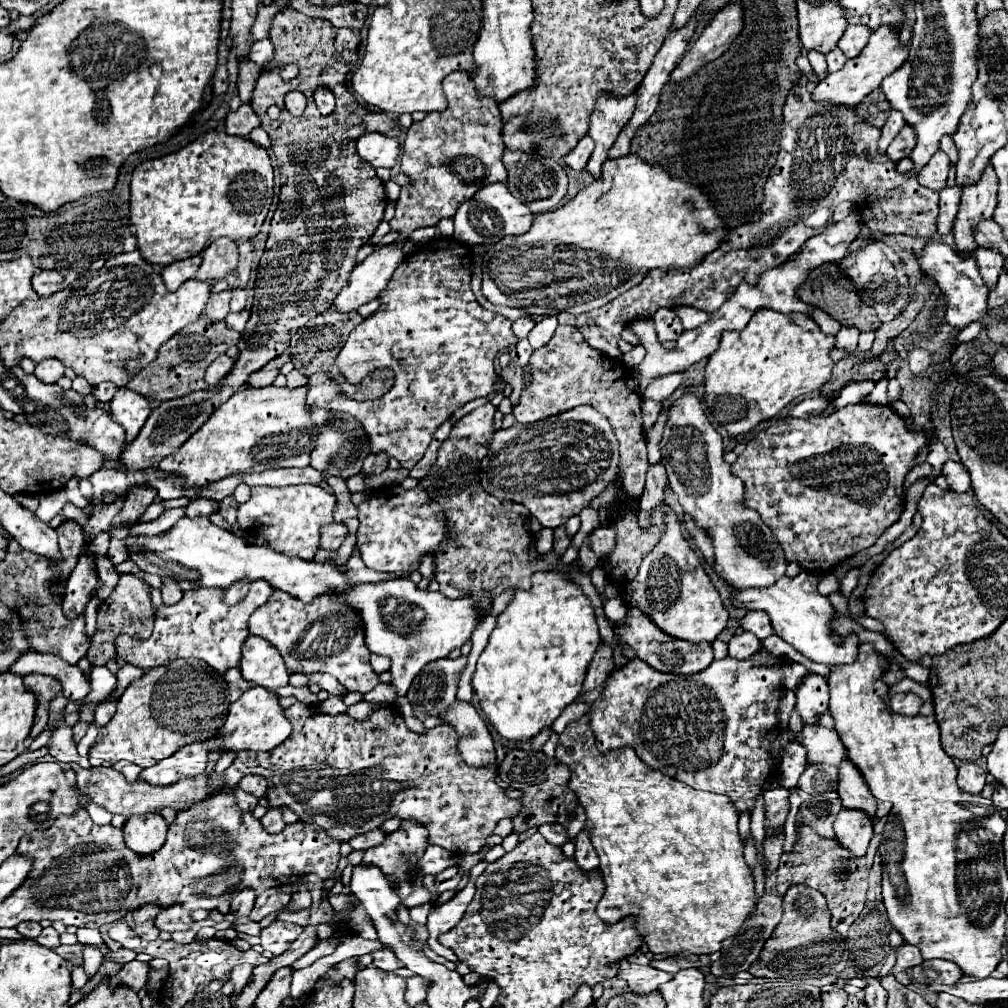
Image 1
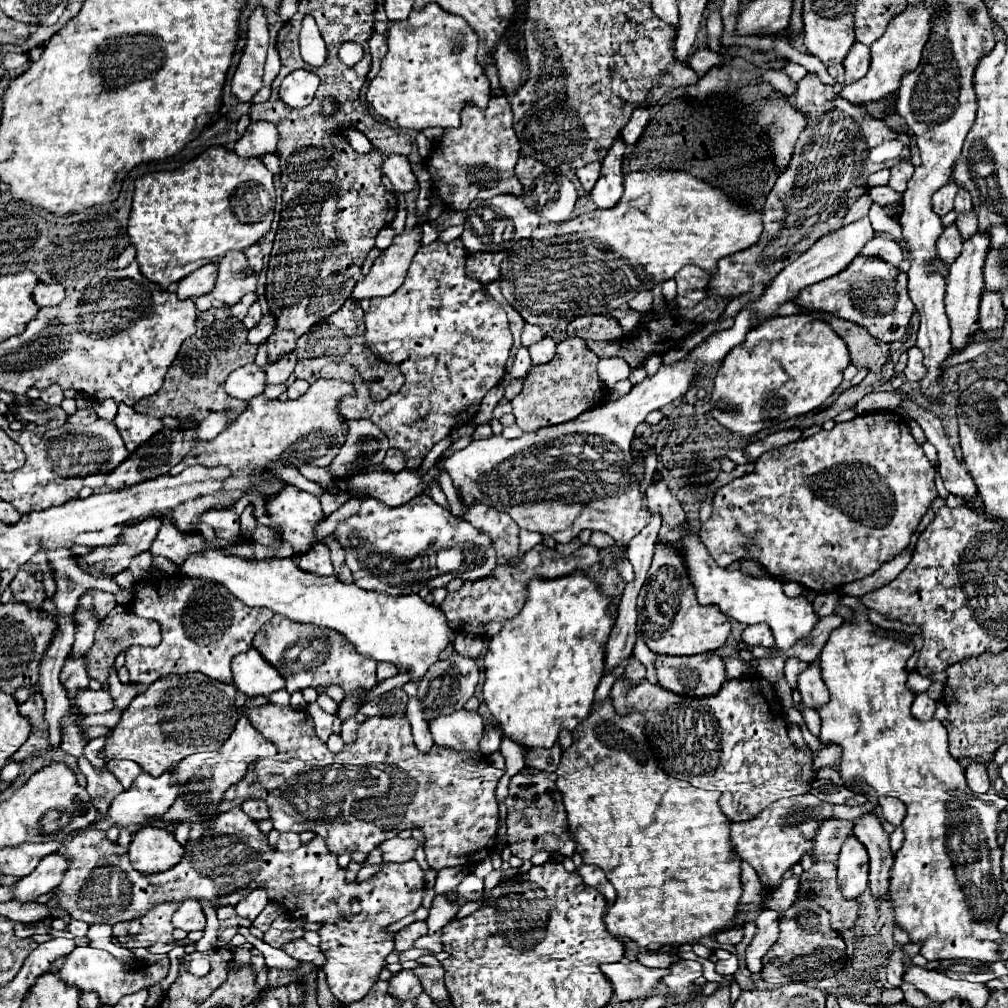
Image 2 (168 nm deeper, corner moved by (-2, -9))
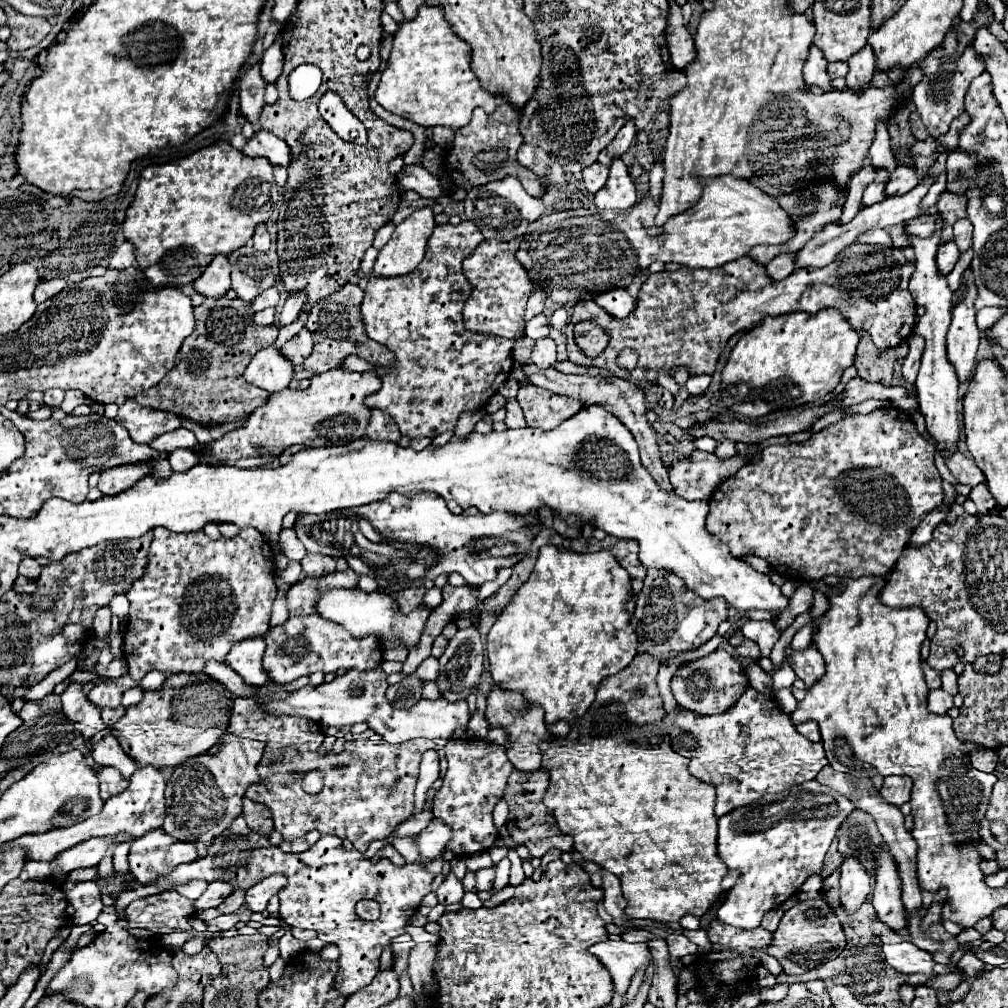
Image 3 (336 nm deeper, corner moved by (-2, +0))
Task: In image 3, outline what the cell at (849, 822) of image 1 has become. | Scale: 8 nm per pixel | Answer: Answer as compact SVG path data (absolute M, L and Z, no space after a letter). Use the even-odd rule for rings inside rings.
M858 855L844 859L840 867L840 901L848 913L856 911L872 891L872 879Z

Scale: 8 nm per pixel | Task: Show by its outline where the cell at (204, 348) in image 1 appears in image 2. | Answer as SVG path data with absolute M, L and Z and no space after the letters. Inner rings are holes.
M210 308L206 312L200 312L196 318L196 324L198 324L196 334L182 344L180 354L176 356L174 364L168 368L168 374L160 392L134 404L136 412L148 414L154 418L172 416L180 420L194 418L202 422L210 412L226 410L228 424L232 424L246 410L248 402L228 396L224 392L224 382L230 372L234 372L236 368L244 364L254 362L258 346L246 340L248 330L238 318L230 316L228 308Z

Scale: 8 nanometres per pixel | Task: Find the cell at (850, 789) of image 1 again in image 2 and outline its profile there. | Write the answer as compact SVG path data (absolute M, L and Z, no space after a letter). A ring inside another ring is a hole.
M864 814L856 820L854 836L866 848L870 856L870 892L872 896L888 900L890 888L890 868L894 864L894 854L888 844L888 834L884 832L878 816Z

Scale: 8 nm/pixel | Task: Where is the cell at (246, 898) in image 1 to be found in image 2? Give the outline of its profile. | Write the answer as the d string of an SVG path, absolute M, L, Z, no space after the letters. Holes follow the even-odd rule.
M256 888L254 892L250 892L246 898L242 898L242 902L236 906L236 914L240 918L248 918L248 920L256 920L256 916L266 908L268 894L264 888Z

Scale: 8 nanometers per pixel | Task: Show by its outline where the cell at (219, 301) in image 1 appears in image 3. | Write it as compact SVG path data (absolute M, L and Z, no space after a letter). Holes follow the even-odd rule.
M270 287L270 289L262 291L250 305L252 305L254 311L266 309L266 307L276 307L278 305L278 289L276 287Z

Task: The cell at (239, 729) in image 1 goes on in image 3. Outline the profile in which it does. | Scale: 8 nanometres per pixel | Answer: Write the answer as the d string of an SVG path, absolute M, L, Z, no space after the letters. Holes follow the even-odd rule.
M228 733L220 739L220 749L210 755L198 755L186 759L182 765L178 765L172 773L172 777L166 783L166 819L162 829L172 835L178 841L196 841L200 835L210 831L214 825L218 827L218 835L236 819L236 815L242 811L242 797L248 785L258 783L258 771L256 769L244 769L234 767L234 741L238 737Z

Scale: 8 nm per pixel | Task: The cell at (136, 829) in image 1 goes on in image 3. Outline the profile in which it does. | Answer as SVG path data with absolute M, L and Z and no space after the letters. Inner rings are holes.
M162 829L148 831L130 843L130 873L138 883L150 883L162 873L170 873L180 863L190 863L198 857L194 843L176 841Z

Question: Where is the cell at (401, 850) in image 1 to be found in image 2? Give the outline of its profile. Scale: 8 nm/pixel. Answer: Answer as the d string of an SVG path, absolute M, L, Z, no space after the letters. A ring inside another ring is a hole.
M246 816L246 830L236 832L232 836L218 836L214 838L214 844L210 840L202 840L196 844L186 846L186 860L178 864L178 868L172 868L170 872L160 872L156 876L142 876L136 872L132 866L128 866L128 852L120 844L112 844L104 832L78 832L70 836L70 840L62 846L62 856L70 856L74 860L74 868L66 872L66 880L58 886L58 894L54 900L50 900L46 906L54 908L66 908L70 918L74 920L84 920L88 924L118 924L124 920L134 920L138 916L144 916L150 908L162 902L178 902L186 898L208 898L216 906L226 906L226 904L238 904L244 896L248 896L256 888L266 888L268 896L272 902L278 902L286 908L290 916L296 918L308 918L308 922L320 924L320 948L326 954L326 966L322 968L328 980L330 992L336 996L338 1002L342 1004L352 1004L362 1000L368 990L378 982L378 976L384 968L386 956L394 950L394 932L388 932L386 928L402 920L404 916L416 912L422 904L422 894L424 894L424 870L418 866L416 860L408 860L402 864L384 864L382 870L372 876L370 880L364 882L346 882L346 870L338 866L336 856L328 850L324 838L316 836L310 844L300 846L296 852L284 854L280 850L272 850L266 836L258 830L258 826ZM360 900L362 912L352 914L350 902Z

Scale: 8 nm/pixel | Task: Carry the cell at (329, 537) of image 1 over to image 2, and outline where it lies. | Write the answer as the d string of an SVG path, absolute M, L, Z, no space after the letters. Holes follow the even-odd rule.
M316 544L310 552L302 554L298 560L298 566L304 572L318 574L318 576L330 576L334 574L334 566L330 560L330 550L326 544Z

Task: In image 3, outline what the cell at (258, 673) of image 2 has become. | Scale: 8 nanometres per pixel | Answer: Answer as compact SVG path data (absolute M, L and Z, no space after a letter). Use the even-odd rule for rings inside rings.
M262 637L244 639L242 643L236 643L230 653L226 655L226 663L244 679L248 685L266 685L270 675L262 667L262 653L266 645Z

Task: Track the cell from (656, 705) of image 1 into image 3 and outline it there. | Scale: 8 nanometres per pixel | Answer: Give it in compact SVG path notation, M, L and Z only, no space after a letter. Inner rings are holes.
M746 687L734 707L718 715L694 715L694 711L682 707L666 713L664 723L674 751L690 759L690 773L694 777L716 785L718 817L736 807L750 805L768 793L810 781L828 765L822 743L812 743L800 735L790 717L776 705L774 697Z

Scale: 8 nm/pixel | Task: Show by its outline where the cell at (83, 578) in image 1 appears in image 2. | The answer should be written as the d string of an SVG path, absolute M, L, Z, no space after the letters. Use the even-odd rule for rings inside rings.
M92 590L82 596L80 608L76 610L74 618L76 618L78 626L76 626L76 642L74 642L70 654L80 658L94 644L94 632L98 628L98 620L92 614Z

